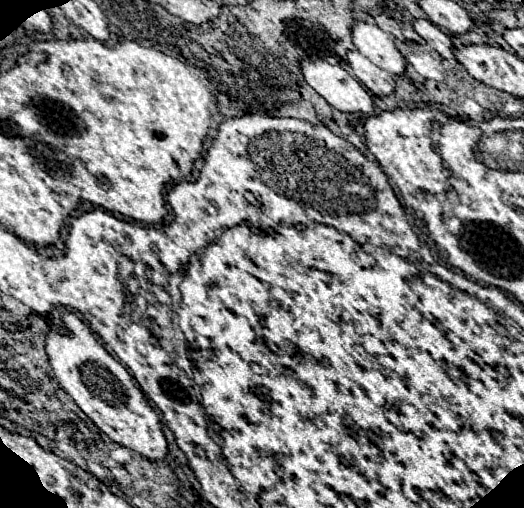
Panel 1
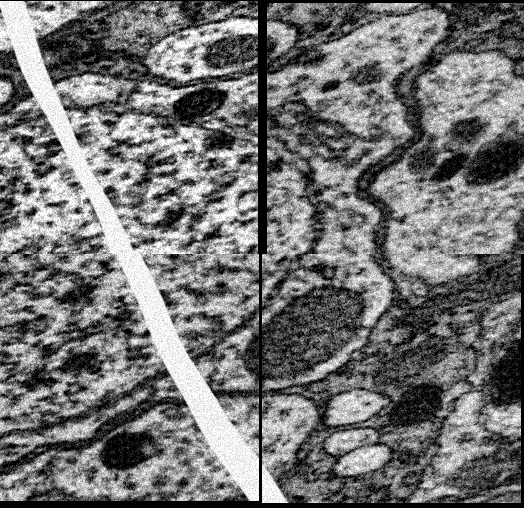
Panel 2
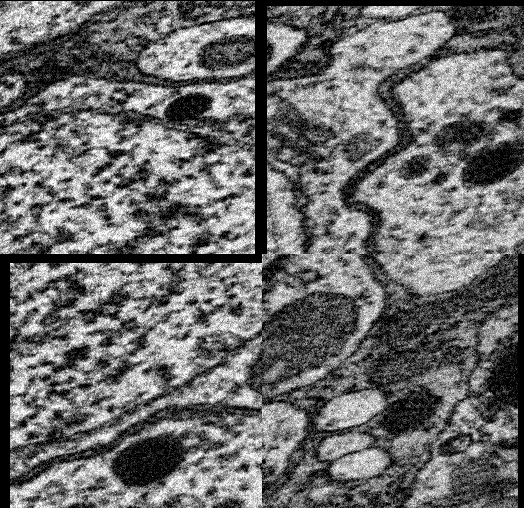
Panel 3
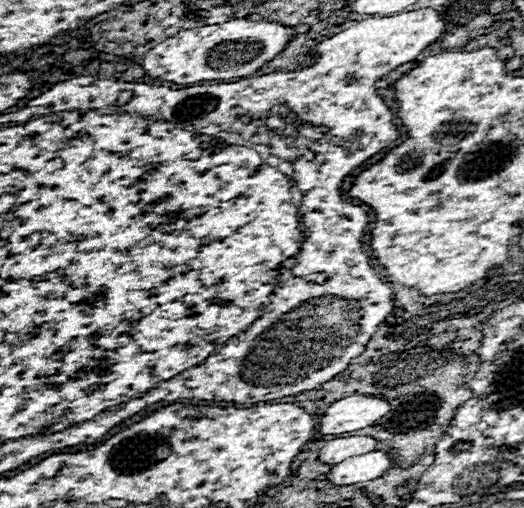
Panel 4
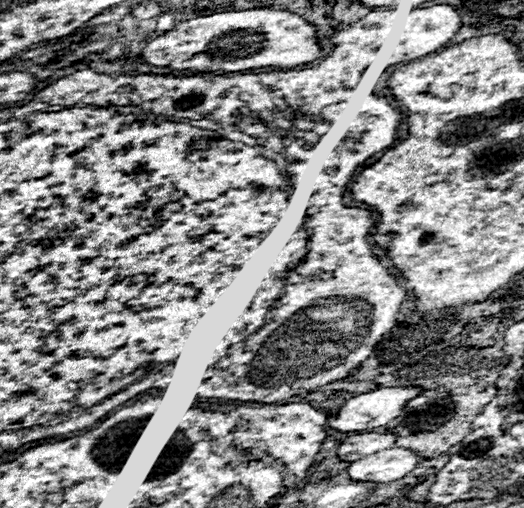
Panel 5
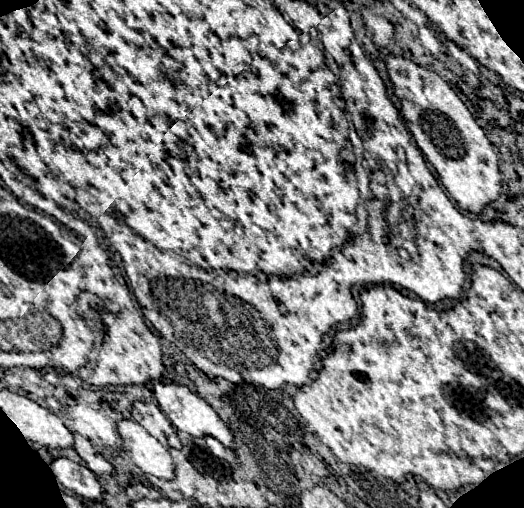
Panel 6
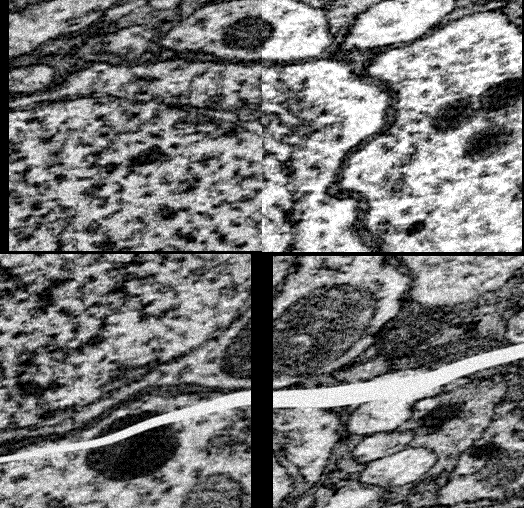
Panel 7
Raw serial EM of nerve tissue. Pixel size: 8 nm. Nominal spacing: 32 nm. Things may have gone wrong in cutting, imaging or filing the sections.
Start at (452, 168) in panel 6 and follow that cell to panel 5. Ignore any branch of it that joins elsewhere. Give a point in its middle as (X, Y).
(232, 41)

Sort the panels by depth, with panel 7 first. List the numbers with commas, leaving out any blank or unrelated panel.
7, 6, 5, 1, 3, 4, 2

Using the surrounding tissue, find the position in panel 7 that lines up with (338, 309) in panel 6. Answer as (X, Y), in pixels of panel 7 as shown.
(345, 214)

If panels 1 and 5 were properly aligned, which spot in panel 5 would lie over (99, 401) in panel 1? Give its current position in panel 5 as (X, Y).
(221, 33)

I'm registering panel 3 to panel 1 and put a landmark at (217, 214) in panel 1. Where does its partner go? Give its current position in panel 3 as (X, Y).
(325, 243)

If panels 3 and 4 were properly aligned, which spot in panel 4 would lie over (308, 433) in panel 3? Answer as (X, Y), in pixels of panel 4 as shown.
(315, 434)

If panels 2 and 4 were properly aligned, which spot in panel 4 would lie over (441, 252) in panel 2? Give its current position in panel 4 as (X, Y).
(430, 253)

